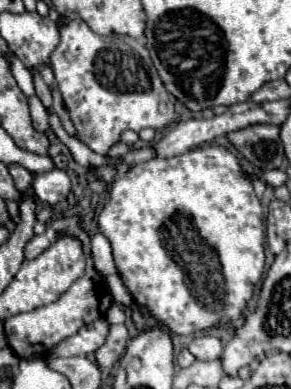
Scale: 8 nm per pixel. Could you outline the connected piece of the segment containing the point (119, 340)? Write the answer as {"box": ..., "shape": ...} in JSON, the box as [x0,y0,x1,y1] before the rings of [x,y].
{"box":[95,325,129,369],"shape":[[[111,325],[105,343],[95,351],[97,365],[111,369],[119,361],[119,357],[125,353],[127,341],[129,341],[127,327],[125,325]]]}

